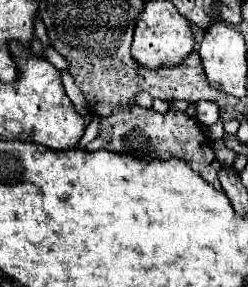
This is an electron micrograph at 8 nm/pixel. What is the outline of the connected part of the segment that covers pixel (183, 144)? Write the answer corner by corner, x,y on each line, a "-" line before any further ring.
134,102
120,106
110,116
100,118
98,136
86,146
88,152
96,152
96,150
102,150
102,148
110,150
110,152
126,152
126,154
132,154
132,156
138,156
138,158
170,158
170,156
182,158
210,186
220,188
218,172
220,172
222,166
214,158
210,140
206,138
206,132
198,124
198,120
190,118
184,112
168,110
166,114
158,114
152,108
142,108

